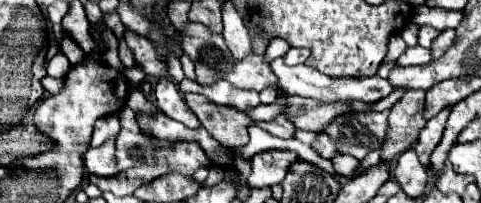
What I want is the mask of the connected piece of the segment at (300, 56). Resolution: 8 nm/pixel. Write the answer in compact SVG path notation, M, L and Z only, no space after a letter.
M291 47L284 56L284 62L288 66L295 66L299 63L305 63L306 59L309 58L310 55L311 52L308 49Z

